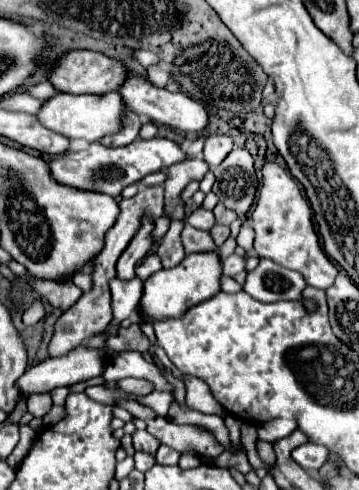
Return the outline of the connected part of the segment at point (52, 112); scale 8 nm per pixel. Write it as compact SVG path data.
M108 92L108 94L100 94L100 96L76 96L76 94L56 94L54 98L46 100L42 110L38 112L38 120L54 130L60 132L68 138L82 138L88 142L96 142L104 136L116 134L122 128L122 120L126 116L128 108L122 102L122 96L118 92Z

